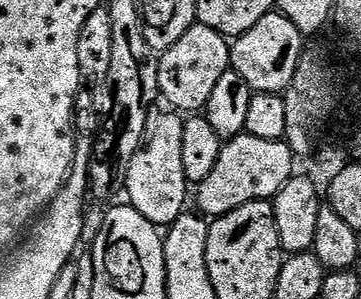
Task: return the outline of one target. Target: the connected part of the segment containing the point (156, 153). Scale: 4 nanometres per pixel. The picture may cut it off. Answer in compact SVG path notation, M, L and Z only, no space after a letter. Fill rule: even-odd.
M153 110L149 114L148 130L142 149L130 161L123 181L126 191L128 187L127 202L134 209L138 209L138 213L142 213L146 221L155 223L160 229L167 228L179 215L185 214L184 202L187 199L189 202L190 199L190 184L182 165L184 119L179 114L164 111Z

